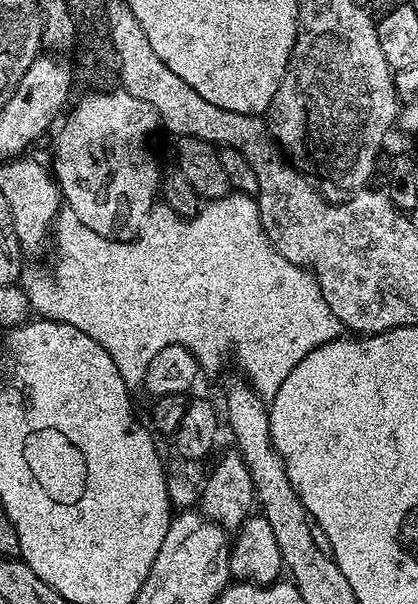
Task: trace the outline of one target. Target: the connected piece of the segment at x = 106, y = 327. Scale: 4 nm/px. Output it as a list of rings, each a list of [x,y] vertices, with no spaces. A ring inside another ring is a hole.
[[[230,192],[224,198],[206,201],[193,218],[181,218],[172,211],[171,207],[164,204],[150,205],[148,210],[149,215],[146,216],[141,231],[130,242],[112,242],[114,240],[112,237],[94,234],[87,228],[87,224],[79,220],[79,216],[75,216],[70,206],[62,205],[57,211],[57,218],[53,221],[51,231],[53,267],[50,270],[26,269],[21,276],[19,285],[27,296],[30,311],[41,318],[50,318],[52,322],[75,324],[79,332],[87,332],[87,336],[91,336],[91,340],[98,342],[109,353],[111,360],[115,360],[119,372],[127,380],[140,379],[144,375],[147,364],[155,356],[155,352],[168,346],[182,346],[190,350],[202,371],[219,369],[221,361],[225,358],[225,350],[233,350],[238,364],[241,365],[240,373],[265,400],[272,400],[277,395],[283,380],[291,376],[291,368],[295,368],[295,364],[299,364],[299,360],[303,360],[307,352],[319,348],[325,342],[334,342],[336,338],[342,337],[341,321],[331,312],[331,308],[327,308],[327,300],[323,298],[320,284],[305,267],[291,264],[283,256],[279,256],[279,252],[269,243],[269,238],[261,227],[261,217],[257,211],[256,201],[250,195]],[[264,340],[267,340],[267,348],[262,355],[257,351],[262,348]]]

